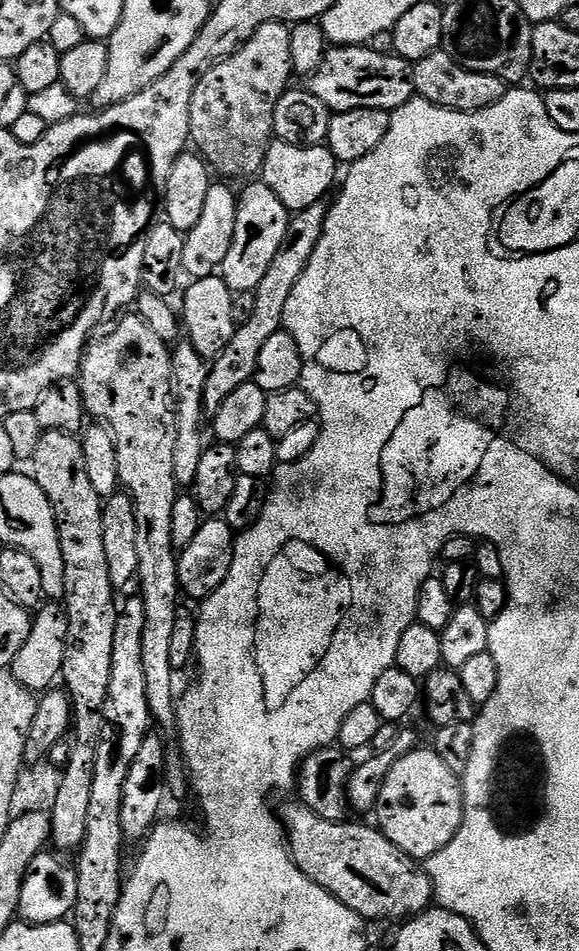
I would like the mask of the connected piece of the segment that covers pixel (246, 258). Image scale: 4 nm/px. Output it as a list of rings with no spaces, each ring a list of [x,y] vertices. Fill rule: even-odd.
[[[248,182],[238,196],[238,222],[234,222],[234,242],[230,242],[230,254],[226,254],[226,262],[222,275],[226,286],[233,294],[237,292],[255,292],[258,282],[262,282],[266,270],[270,270],[270,262],[274,262],[274,254],[278,254],[278,246],[282,246],[282,238],[286,238],[286,230],[290,213],[286,206],[262,182]]]

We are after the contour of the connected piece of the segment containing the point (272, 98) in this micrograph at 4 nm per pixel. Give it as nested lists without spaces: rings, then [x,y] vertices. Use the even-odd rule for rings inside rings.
[[[270,23],[266,26],[262,26],[254,34],[254,38],[250,38],[246,43],[244,43],[235,54],[222,61],[222,63],[216,64],[214,70],[210,70],[206,74],[206,78],[202,78],[202,82],[198,82],[198,90],[194,90],[194,102],[190,102],[190,126],[192,127],[190,140],[193,145],[197,144],[195,147],[198,149],[199,155],[203,156],[217,173],[220,171],[221,174],[224,175],[221,177],[232,178],[228,176],[248,176],[244,178],[252,178],[255,177],[252,176],[255,172],[257,175],[257,173],[263,169],[264,159],[268,153],[268,147],[272,145],[274,139],[274,133],[272,131],[272,127],[274,126],[274,106],[278,106],[278,98],[282,98],[282,94],[289,91],[290,83],[288,84],[288,79],[293,79],[294,76],[292,63],[290,62],[291,33],[291,27],[287,24]]]

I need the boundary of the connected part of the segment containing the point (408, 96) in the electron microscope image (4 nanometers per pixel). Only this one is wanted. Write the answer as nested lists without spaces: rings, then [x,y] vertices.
[[[332,46],[322,58],[322,66],[306,84],[307,91],[326,102],[333,114],[346,110],[386,110],[393,113],[414,99],[412,64],[402,57],[372,46]]]

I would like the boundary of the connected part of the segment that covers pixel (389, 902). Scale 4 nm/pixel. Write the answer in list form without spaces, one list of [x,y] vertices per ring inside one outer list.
[[[293,802],[288,804],[278,812],[280,823],[283,824],[286,839],[292,854],[292,860],[322,890],[326,890],[338,902],[342,902],[354,914],[360,916],[361,921],[368,920],[400,920],[404,922],[409,917],[419,916],[422,912],[427,912],[434,904],[434,893],[432,883],[427,871],[411,856],[407,856],[390,838],[386,838],[380,833],[379,827],[371,826],[367,828],[364,824],[348,824],[349,822],[337,822],[318,818],[314,810],[310,810],[306,805]]]

